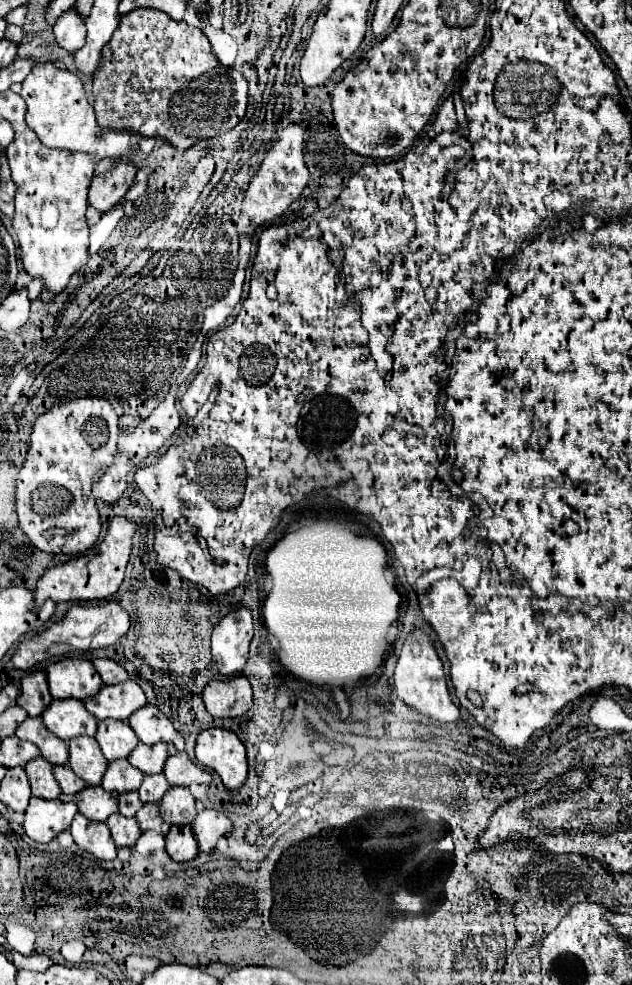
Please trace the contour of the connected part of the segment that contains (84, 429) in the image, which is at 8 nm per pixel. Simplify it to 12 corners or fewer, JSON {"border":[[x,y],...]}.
{"border":[[103,397],[35,419],[17,477],[21,531],[75,555],[101,519],[93,475],[113,463]]}

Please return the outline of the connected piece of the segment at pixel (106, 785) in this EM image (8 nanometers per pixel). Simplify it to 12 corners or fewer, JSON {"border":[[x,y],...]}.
{"border":[[127,759],[109,763],[101,787],[109,793],[137,791],[143,773]]}

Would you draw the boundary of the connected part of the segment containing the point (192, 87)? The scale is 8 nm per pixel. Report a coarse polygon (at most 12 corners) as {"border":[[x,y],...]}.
{"border":[[121,17],[93,73],[97,123],[211,137],[221,63],[201,29]]}

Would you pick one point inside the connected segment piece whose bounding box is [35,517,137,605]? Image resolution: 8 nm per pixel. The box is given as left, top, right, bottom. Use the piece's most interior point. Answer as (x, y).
(92, 577)

